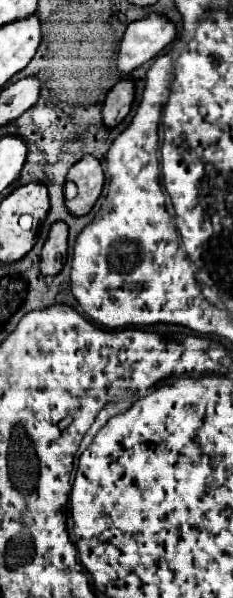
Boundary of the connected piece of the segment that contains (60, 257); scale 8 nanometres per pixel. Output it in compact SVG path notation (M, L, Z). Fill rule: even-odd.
M57 221L51 225L49 237L41 251L41 275L57 275L67 259L67 225Z

